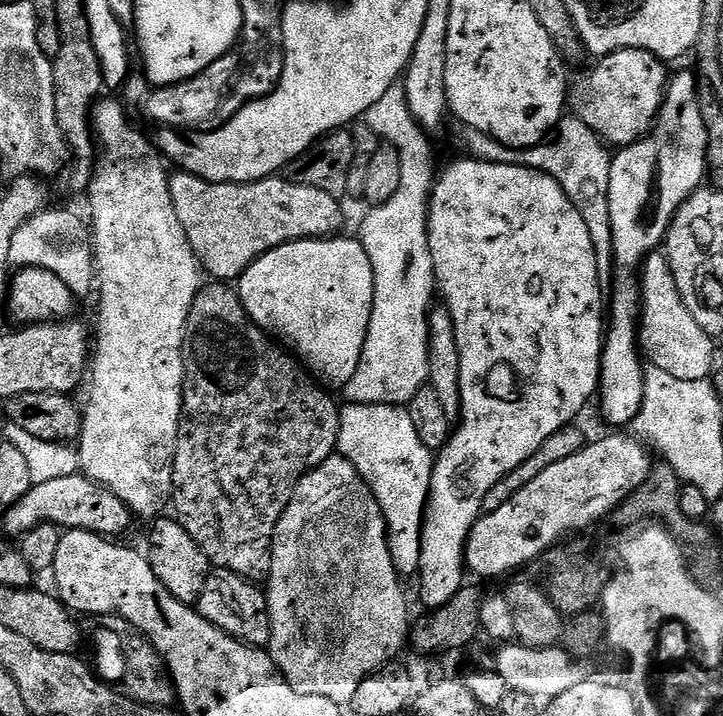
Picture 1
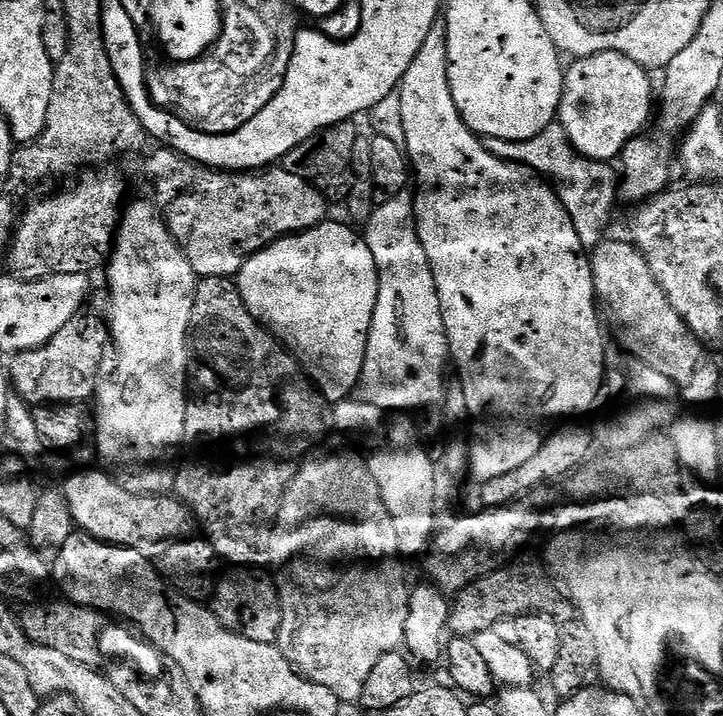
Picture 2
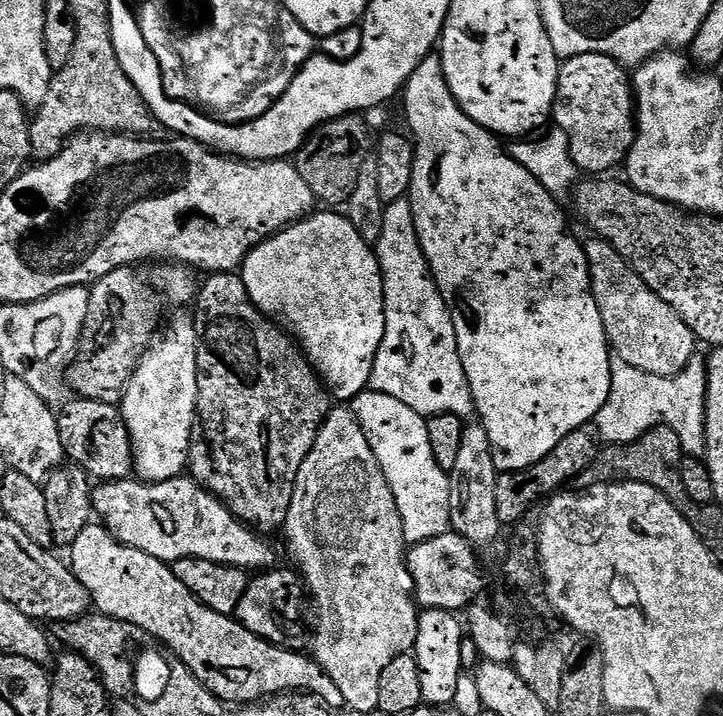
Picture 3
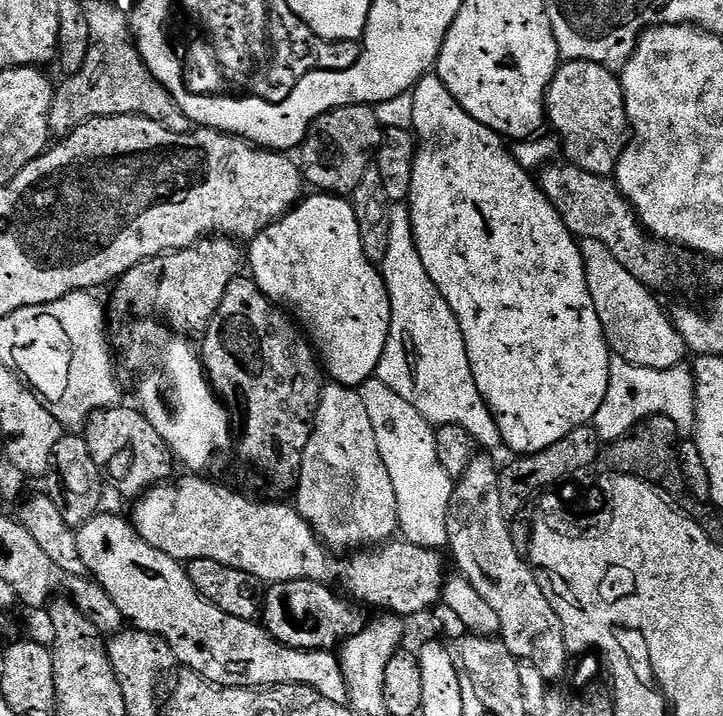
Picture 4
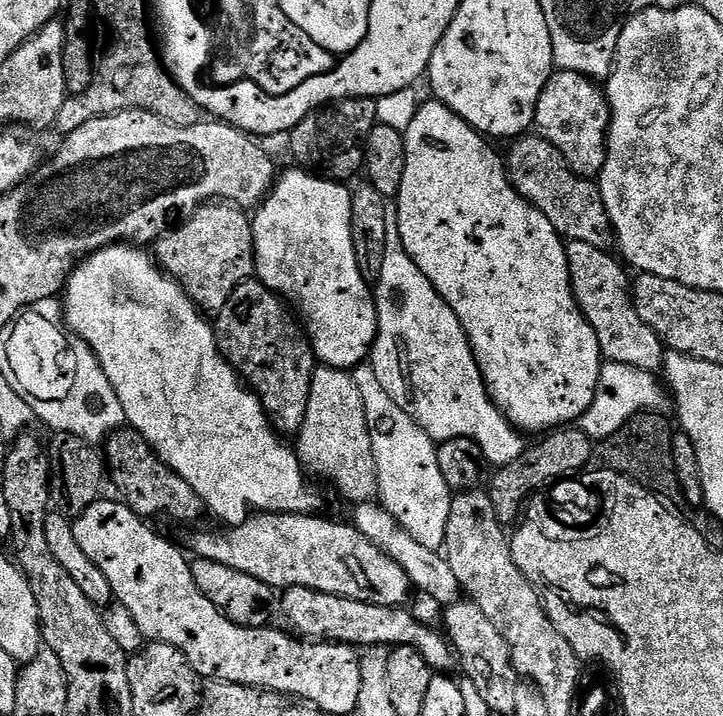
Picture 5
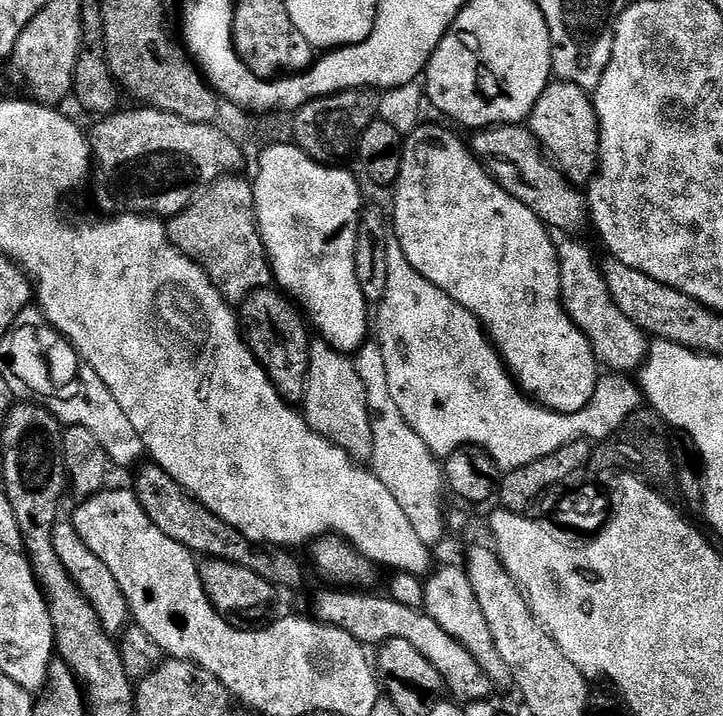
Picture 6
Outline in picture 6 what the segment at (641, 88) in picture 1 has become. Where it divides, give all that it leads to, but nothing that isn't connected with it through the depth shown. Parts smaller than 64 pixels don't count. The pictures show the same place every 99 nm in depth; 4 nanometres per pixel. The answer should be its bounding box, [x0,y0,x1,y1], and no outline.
[530,83,600,186]

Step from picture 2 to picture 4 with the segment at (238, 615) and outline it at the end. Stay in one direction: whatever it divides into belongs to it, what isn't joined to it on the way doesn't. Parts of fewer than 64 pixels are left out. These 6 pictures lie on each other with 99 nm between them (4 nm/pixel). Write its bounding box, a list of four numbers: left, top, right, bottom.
[262,580,350,649]

